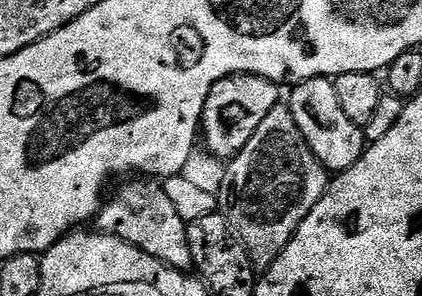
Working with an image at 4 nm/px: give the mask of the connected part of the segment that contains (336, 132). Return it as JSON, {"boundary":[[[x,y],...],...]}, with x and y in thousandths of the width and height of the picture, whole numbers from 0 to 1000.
{"boundary":[[[782,260],[735,264],[706,280],[685,334],[694,399],[723,459],[732,500],[761,541],[777,578],[825,574],[846,541],[855,541],[865,503],[865,453],[846,416],[827,405],[818,365],[808,365],[808,338],[799,324],[799,297]]]}

